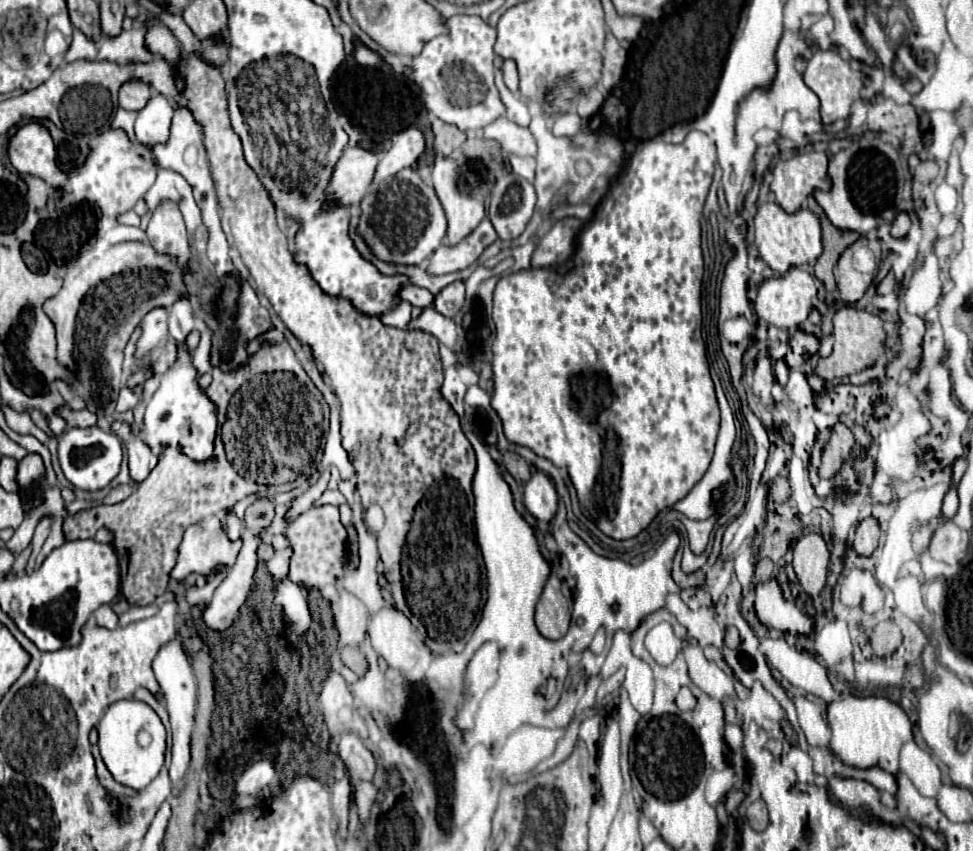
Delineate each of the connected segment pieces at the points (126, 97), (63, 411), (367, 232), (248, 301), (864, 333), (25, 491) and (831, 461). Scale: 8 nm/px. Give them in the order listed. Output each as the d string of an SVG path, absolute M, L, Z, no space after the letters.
M133 78L133 80L127 80L121 88L119 88L119 106L125 108L125 110L141 110L141 106L145 106L145 98L149 98L151 94L151 88Z
M59 406L57 408L57 414L65 420L67 428L75 428L75 426L93 426L97 422L97 416L89 410L73 410L73 408L65 408L65 406Z
M405 168L393 178L375 184L363 198L359 232L379 260L411 266L421 264L437 250L447 236L447 218L435 188L423 182L413 168Z
M241 282L237 306L239 308L233 318L233 324L237 332L243 332L245 340L253 340L273 328L269 310L259 304L259 298L255 290L249 286L249 282Z
M841 308L835 318L833 318L833 338L835 338L835 348L829 358L819 360L819 366L815 368L815 374L821 376L823 380L833 380L833 378L843 378L857 374L869 366L873 366L885 352L885 334L881 336L879 332L885 332L883 320L867 310L857 310L857 308Z
M29 452L25 458L17 462L17 484L19 492L31 500L31 506L43 504L41 498L41 486L45 484L45 466L39 454Z
M837 424L831 430L831 438L823 450L821 464L819 467L819 477L821 479L830 479L843 466L843 462L847 460L849 452L855 448L855 438L853 432L845 426L845 424Z

